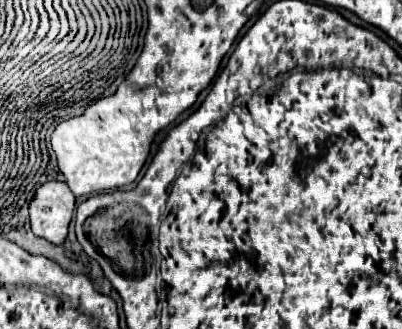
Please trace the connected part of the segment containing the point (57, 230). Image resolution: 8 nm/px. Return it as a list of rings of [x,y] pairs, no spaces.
[[[46,182],[30,202],[32,232],[52,244],[62,244],[74,214],[74,194],[64,182]]]

